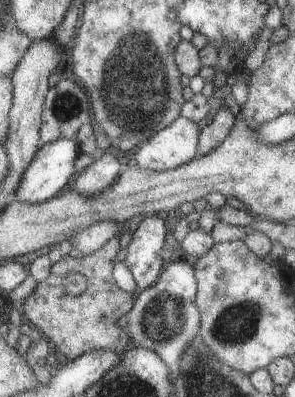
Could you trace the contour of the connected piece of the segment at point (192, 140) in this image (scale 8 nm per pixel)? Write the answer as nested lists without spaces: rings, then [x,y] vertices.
[[[178,117],[140,144],[126,162],[142,170],[167,171],[196,158],[201,130],[186,117]]]

